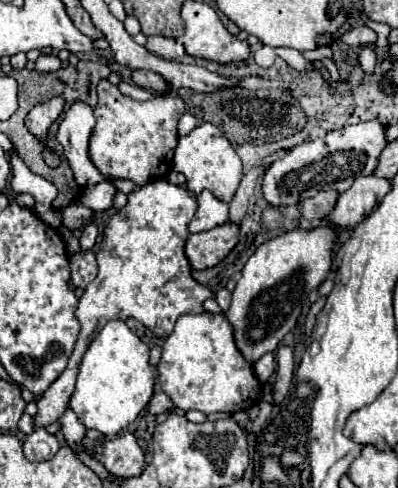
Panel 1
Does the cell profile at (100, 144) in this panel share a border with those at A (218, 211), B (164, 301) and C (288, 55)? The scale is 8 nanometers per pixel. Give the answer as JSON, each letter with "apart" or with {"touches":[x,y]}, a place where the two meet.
{"A":"apart","B":{"touches":[152,180]},"C":"apart"}

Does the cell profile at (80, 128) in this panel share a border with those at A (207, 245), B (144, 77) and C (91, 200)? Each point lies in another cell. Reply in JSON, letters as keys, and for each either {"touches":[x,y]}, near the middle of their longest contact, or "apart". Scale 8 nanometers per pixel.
{"A":"apart","B":"apart","C":{"touches":[95,183]}}

